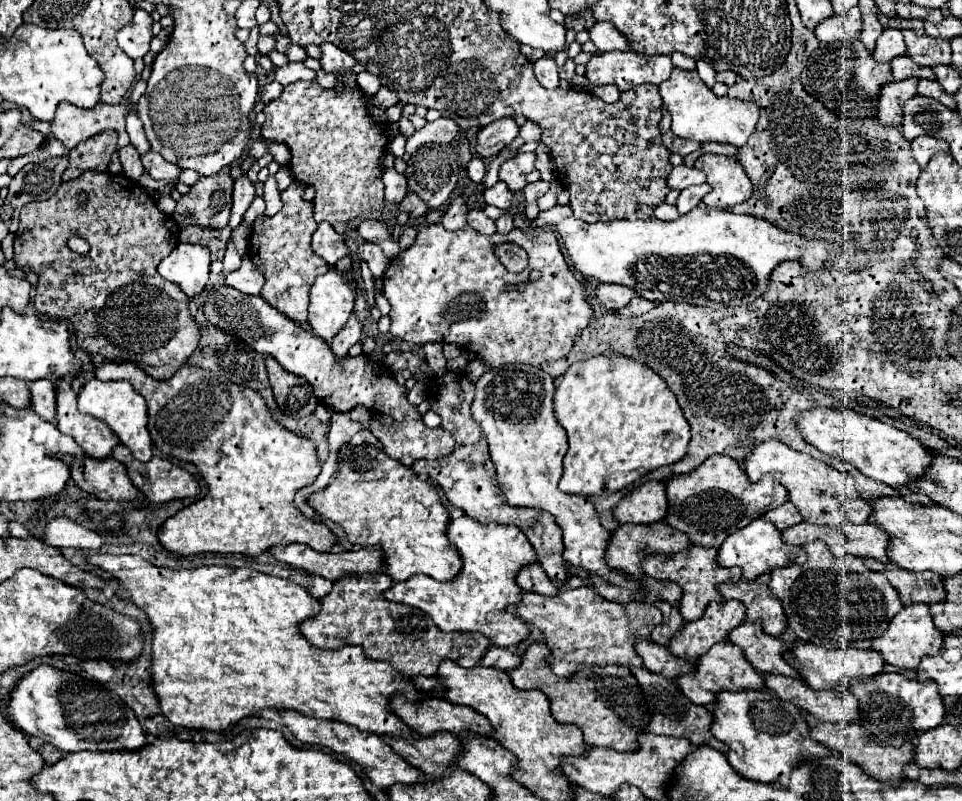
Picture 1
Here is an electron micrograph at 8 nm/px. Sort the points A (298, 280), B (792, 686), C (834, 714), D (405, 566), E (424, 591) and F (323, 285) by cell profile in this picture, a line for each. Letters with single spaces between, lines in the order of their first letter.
A
B C
D
E
F

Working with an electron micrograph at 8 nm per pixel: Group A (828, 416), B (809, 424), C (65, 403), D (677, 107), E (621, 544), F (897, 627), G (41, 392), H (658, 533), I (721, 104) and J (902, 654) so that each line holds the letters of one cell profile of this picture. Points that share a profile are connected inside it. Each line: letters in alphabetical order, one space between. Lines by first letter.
A B
C
D I
E H
F J
G

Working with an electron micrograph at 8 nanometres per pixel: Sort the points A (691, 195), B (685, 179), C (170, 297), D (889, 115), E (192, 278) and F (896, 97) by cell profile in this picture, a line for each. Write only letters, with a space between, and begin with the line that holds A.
A
B
C
D F
E

